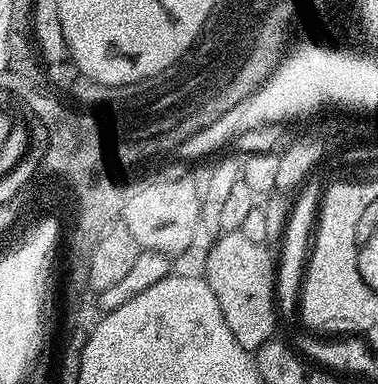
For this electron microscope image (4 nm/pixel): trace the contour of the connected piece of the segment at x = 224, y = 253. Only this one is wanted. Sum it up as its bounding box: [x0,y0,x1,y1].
[202,231,276,351]

